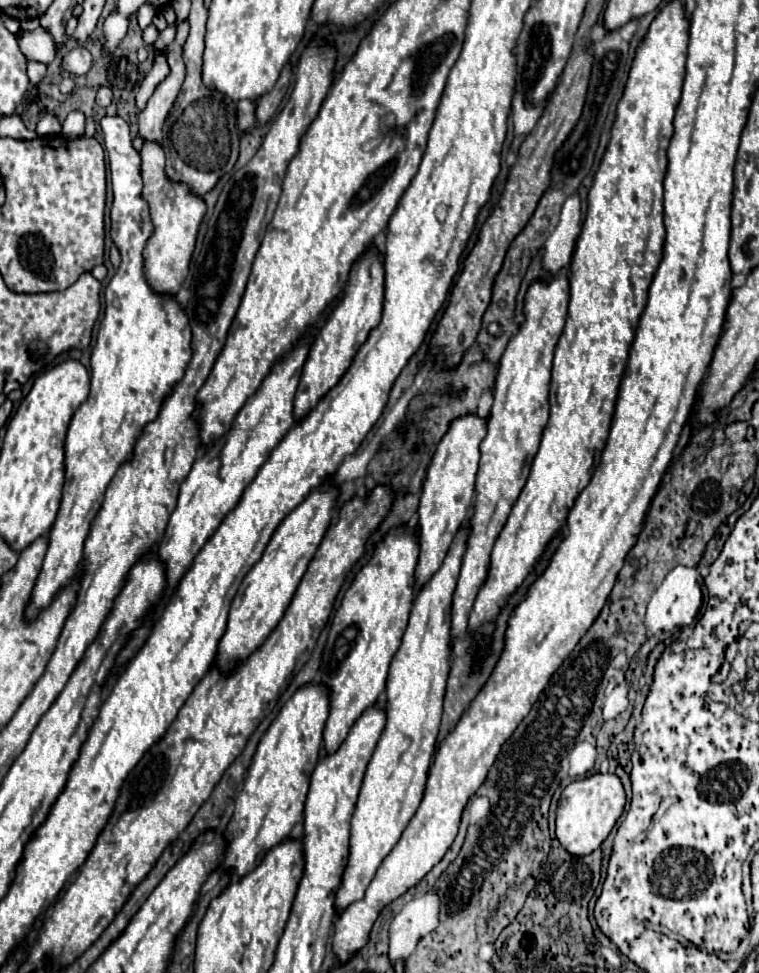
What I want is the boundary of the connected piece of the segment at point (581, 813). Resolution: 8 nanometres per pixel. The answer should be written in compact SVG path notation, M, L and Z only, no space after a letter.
M595 773L585 779L577 779L571 785L567 785L559 799L557 809L557 829L555 835L559 843L571 853L571 855L589 855L595 849L601 847L601 843L607 839L611 829L615 827L617 819L621 817L625 809L625 789L617 775L613 773Z

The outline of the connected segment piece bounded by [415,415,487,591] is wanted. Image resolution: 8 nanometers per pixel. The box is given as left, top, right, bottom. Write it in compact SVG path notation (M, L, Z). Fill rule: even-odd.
M467 415L461 419L455 419L437 445L437 451L431 459L431 465L427 469L427 477L423 483L423 493L419 501L419 563L415 569L415 587L417 591L423 589L423 585L437 573L443 559L447 557L447 551L461 529L461 525L467 521L473 505L475 495L475 475L479 465L479 445L487 433L487 421L479 419L477 415Z

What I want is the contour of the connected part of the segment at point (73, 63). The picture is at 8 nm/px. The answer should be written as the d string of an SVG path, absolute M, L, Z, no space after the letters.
M79 47L79 49L73 49L65 59L63 59L63 65L67 71L71 71L73 75L87 75L89 69L91 69L91 53L85 49L85 47Z

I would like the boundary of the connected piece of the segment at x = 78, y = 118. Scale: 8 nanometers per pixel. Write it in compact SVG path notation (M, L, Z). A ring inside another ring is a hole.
M71 111L63 121L63 135L79 137L85 131L85 115L83 111Z

